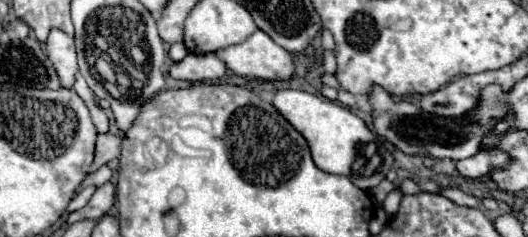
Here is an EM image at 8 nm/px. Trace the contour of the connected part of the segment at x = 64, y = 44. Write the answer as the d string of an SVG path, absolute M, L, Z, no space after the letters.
M51 31L45 47L47 47L49 61L53 63L59 75L61 87L73 89L75 75L77 75L77 55L73 47L73 37L65 35L63 31Z

